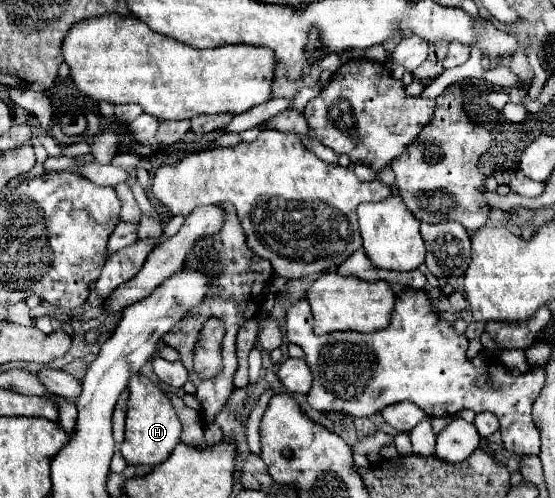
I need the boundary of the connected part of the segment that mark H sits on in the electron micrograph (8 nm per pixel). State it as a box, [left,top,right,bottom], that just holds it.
[122,375,180,465]

